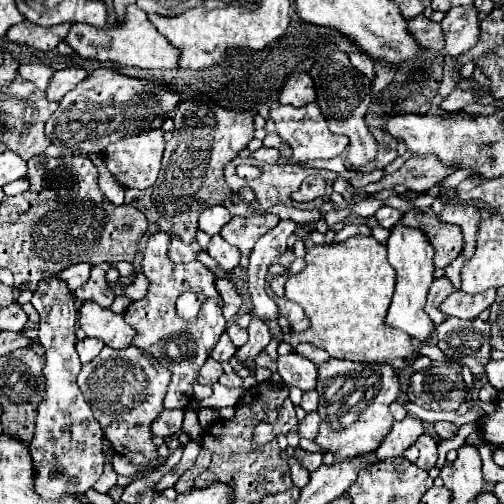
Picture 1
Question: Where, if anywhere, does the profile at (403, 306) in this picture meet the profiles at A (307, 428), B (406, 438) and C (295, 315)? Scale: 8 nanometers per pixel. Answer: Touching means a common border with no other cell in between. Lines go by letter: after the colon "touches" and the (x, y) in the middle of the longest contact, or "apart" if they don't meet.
A: apart
B: apart
C: apart

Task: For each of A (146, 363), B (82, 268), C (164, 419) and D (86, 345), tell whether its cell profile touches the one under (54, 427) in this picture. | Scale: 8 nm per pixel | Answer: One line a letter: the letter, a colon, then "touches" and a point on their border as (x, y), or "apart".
A: touches (88, 404)
B: touches (66, 283)
C: apart
D: touches (77, 353)

